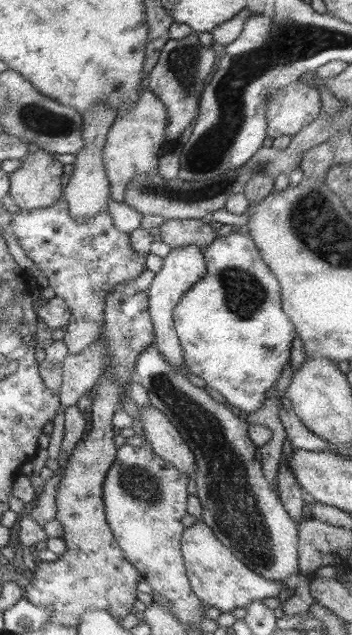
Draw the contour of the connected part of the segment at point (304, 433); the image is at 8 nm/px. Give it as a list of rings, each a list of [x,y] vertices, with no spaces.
[[[283,407],[279,408],[279,419],[282,421],[285,428],[287,438],[290,440],[294,450],[331,450],[329,442],[316,436],[299,418],[293,409],[285,410]]]

